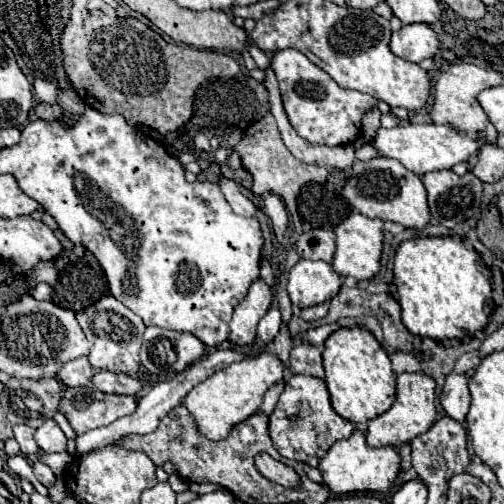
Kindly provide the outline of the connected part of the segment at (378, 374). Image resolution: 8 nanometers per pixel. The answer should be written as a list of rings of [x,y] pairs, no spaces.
[[[353,326],[333,332],[325,340],[323,366],[331,406],[341,418],[355,424],[365,424],[389,410],[395,402],[395,372],[391,370],[391,360],[385,348],[365,328]]]

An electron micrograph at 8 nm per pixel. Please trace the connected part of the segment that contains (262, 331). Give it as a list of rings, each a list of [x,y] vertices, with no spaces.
[[[271,308],[261,320],[259,320],[259,330],[257,330],[257,338],[263,342],[273,342],[273,338],[279,334],[279,326],[281,326],[281,312],[277,308]]]

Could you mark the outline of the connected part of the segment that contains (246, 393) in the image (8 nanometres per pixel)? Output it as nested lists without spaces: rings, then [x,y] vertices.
[[[263,352],[255,358],[247,358],[241,362],[235,362],[219,372],[215,372],[211,378],[207,378],[205,382],[197,384],[183,400],[183,404],[189,408],[189,412],[195,416],[199,430],[211,438],[211,440],[223,440],[229,430],[243,422],[247,416],[255,414],[261,404],[263,404],[263,394],[283,382],[283,372],[285,372],[285,364],[271,352]]]

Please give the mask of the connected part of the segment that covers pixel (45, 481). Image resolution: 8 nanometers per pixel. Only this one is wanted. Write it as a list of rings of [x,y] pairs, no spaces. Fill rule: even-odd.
[[[35,462],[35,464],[33,464],[33,474],[35,474],[35,478],[37,478],[45,488],[49,488],[49,486],[55,482],[55,474],[53,474],[51,468],[45,466],[43,462]]]

